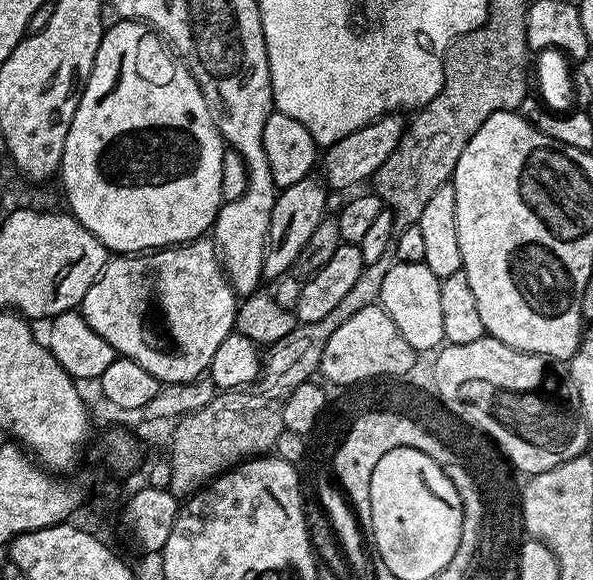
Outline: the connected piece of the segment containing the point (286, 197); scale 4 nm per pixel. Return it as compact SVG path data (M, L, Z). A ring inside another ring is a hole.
M310 176L295 184L284 187L275 200L275 208L271 208L271 224L269 225L269 243L265 245L262 275L266 279L277 278L280 274L292 271L297 258L303 251L307 240L319 224L327 218L325 212L325 194L327 187L320 177Z

